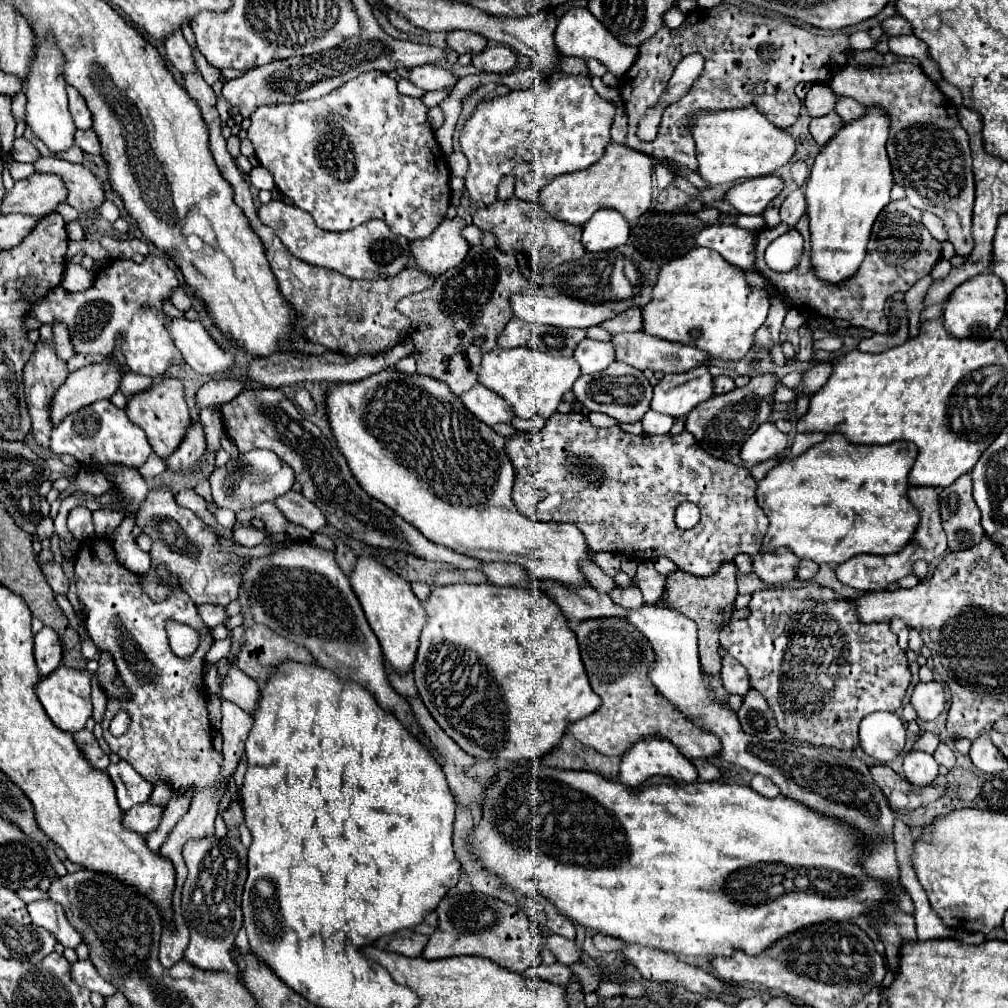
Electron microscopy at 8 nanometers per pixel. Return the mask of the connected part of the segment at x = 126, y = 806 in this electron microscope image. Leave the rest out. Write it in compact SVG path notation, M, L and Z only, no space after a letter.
M120 760L118 764L110 764L106 768L106 772L110 774L114 786L116 786L116 796L118 796L118 804L120 808L126 812L136 804L144 804L150 800L152 788L154 784L146 778L142 778L132 764L128 764L126 760Z

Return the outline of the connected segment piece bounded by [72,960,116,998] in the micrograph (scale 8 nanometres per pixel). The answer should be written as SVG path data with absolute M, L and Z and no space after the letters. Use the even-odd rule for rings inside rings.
M78 960L78 962L74 962L72 964L72 976L74 976L74 980L78 984L82 984L84 988L88 988L90 992L100 992L106 998L112 996L112 994L116 994L114 984L110 984L108 980L104 980L90 960Z

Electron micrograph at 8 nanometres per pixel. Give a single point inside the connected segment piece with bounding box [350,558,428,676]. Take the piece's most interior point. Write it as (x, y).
(396, 615)

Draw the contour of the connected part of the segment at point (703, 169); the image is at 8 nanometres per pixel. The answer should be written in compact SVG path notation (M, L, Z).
M754 106L724 112L704 112L696 114L692 120L692 136L696 140L696 158L700 164L700 176L716 186L724 182L750 180L758 176L768 176L780 166L788 164L796 154L794 138L768 122Z

